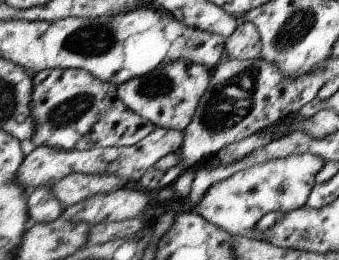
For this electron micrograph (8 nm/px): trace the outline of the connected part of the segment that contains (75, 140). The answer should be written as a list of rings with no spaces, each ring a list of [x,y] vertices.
[[[50,69],[32,75],[33,89],[31,92],[30,108],[35,131],[26,144],[26,148],[35,149],[39,146],[51,146],[55,149],[90,150],[95,148],[131,147],[147,137],[154,129],[151,121],[142,118],[131,109],[127,109],[119,97],[114,83],[103,81],[87,70],[81,69]]]

